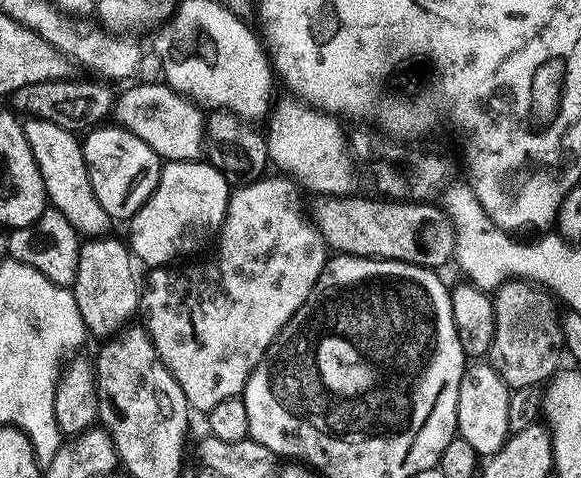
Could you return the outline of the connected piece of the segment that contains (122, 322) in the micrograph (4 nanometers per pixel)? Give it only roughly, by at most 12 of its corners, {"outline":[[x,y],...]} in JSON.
{"outline":[[123,239],[81,243],[72,287],[86,329],[117,334],[140,310]]}

